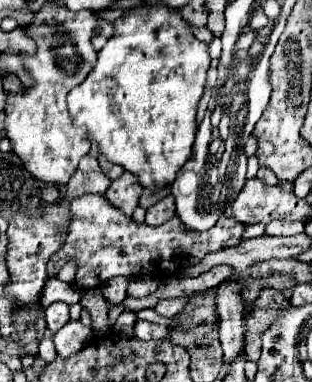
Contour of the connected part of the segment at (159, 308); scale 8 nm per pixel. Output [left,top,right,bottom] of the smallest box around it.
[153,299,187,317]

